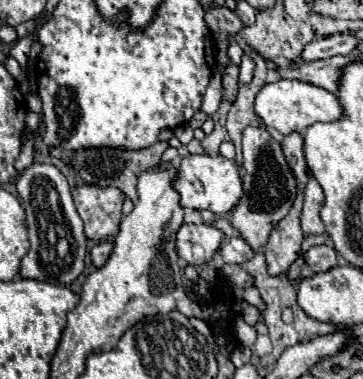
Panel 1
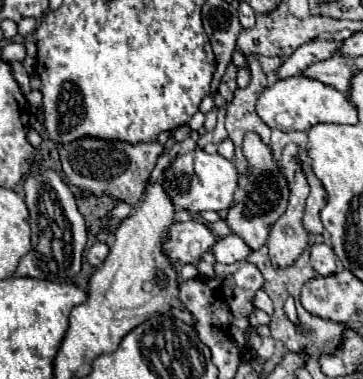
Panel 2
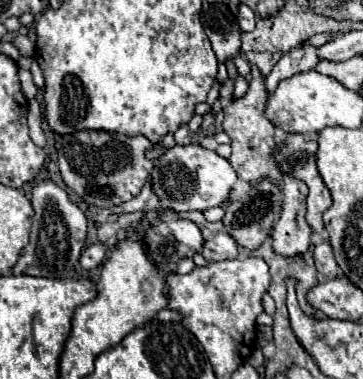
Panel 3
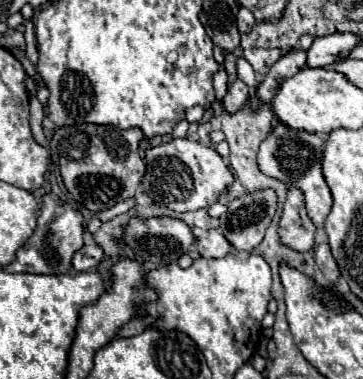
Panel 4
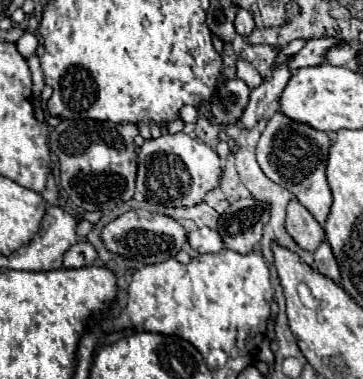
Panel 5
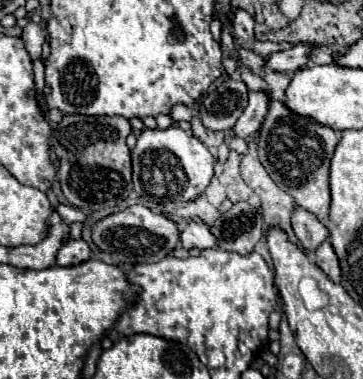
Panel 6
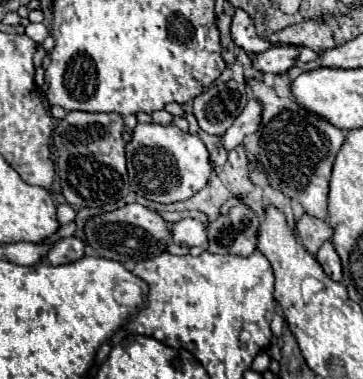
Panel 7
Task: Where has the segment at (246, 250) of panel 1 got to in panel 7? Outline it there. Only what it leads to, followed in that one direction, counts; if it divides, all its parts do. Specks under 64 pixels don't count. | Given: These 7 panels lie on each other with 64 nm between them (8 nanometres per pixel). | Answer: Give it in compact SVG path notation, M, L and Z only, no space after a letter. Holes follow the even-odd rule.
M184 218L180 222L174 222L170 226L172 230L172 242L180 244L180 246L204 246L208 244L208 234L206 234L206 226L194 218Z

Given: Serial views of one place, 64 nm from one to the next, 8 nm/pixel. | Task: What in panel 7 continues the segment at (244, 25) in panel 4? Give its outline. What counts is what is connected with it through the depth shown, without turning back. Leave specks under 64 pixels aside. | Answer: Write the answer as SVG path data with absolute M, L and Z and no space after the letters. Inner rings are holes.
M236 10L234 18L232 18L232 40L250 54L260 54L260 52L272 48L272 44L268 40L264 40L256 34L254 22L244 10Z

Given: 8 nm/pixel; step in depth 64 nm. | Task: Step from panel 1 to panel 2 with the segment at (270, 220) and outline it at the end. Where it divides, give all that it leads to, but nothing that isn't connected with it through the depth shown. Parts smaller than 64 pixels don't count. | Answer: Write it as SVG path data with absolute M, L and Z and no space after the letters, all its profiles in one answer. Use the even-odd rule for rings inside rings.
M248 132L244 136L244 156L248 160L248 174L240 180L242 186L242 198L238 198L232 208L226 214L226 224L234 234L238 234L252 250L258 250L266 244L270 228L276 224L276 220L286 212L290 188L286 176L280 172L278 162L274 160L274 154L268 144L262 142L262 138L256 132Z

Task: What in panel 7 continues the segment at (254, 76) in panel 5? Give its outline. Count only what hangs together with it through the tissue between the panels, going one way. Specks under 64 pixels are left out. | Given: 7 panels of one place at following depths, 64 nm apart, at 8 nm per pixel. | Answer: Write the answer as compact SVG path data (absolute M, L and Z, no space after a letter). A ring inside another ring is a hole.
M246 80L252 94L264 104L264 116L260 122L260 152L258 158L270 176L286 196L300 202L302 208L320 218L328 218L328 180L338 148L344 142L344 132L336 126L320 120L314 112L300 108L292 98L278 98L270 86L262 80Z

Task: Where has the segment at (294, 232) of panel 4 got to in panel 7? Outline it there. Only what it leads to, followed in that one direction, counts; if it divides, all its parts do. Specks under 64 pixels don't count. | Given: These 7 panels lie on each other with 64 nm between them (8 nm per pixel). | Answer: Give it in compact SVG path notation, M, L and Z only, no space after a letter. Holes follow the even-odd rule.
M304 214L304 216L296 222L296 232L298 232L298 238L302 240L304 248L306 248L308 252L312 252L312 254L316 254L318 248L320 248L326 240L332 238L332 228L330 228L326 222L322 222L322 220L318 220L318 218L310 216L310 214Z

